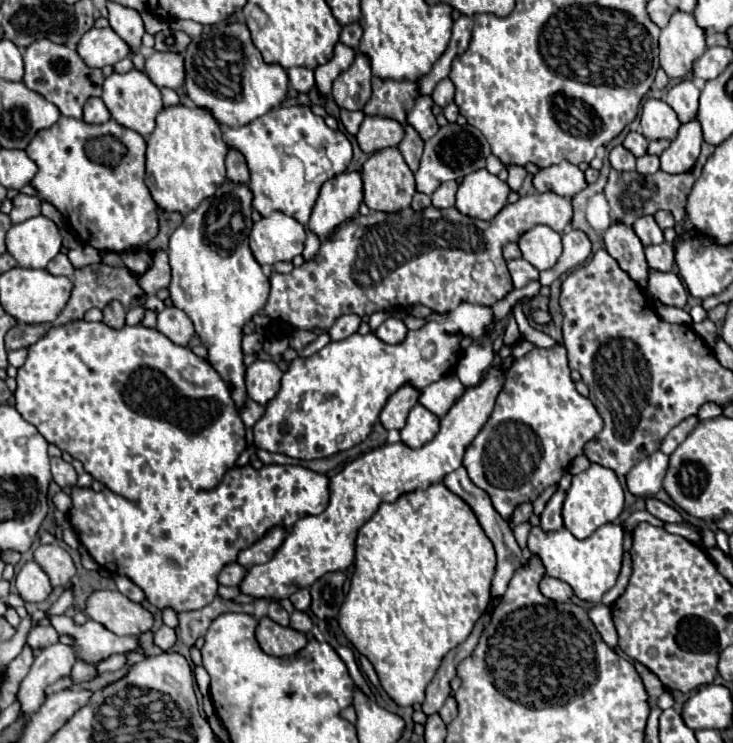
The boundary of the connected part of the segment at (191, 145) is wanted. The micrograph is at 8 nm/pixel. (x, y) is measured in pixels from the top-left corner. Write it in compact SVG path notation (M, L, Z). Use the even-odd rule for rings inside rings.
M179 104L163 108L155 122L157 126L147 140L145 184L161 210L187 216L225 182L225 156L229 148L209 110Z

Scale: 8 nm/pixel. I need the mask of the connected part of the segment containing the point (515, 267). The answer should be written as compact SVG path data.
M519 258L519 260L509 260L507 262L509 266L509 272L511 272L511 278L513 278L513 286L515 288L525 288L529 282L537 280L539 278L539 270L533 268L527 260Z

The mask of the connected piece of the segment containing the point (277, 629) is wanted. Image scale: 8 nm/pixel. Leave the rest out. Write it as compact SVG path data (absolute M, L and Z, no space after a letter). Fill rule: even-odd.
M265 616L259 620L257 626L257 642L263 648L263 652L271 656L291 656L307 644L307 636L295 632L293 628L279 626Z

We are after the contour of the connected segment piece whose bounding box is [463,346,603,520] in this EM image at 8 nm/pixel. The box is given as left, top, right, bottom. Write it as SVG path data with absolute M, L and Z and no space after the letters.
M565 346L553 348L533 348L523 358L513 360L513 364L505 372L503 388L495 400L493 414L475 436L475 440L467 446L463 466L475 486L485 490L495 510L507 520L513 510L523 502L533 502L547 486L553 486L567 472L569 462L583 454L583 446L587 440L597 436L603 430L603 420L589 398L583 398L569 376Z

